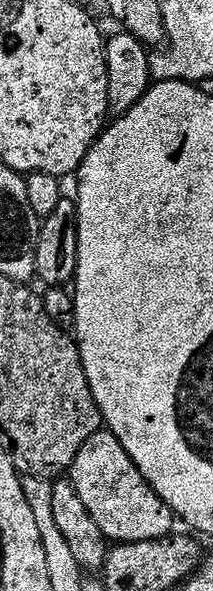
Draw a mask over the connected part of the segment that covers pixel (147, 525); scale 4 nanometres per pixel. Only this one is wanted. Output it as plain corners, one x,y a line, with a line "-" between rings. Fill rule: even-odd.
102,428
79,448
71,471
71,489
79,494
102,536
113,544
154,542
170,537
175,523
173,509
141,474
113,433

